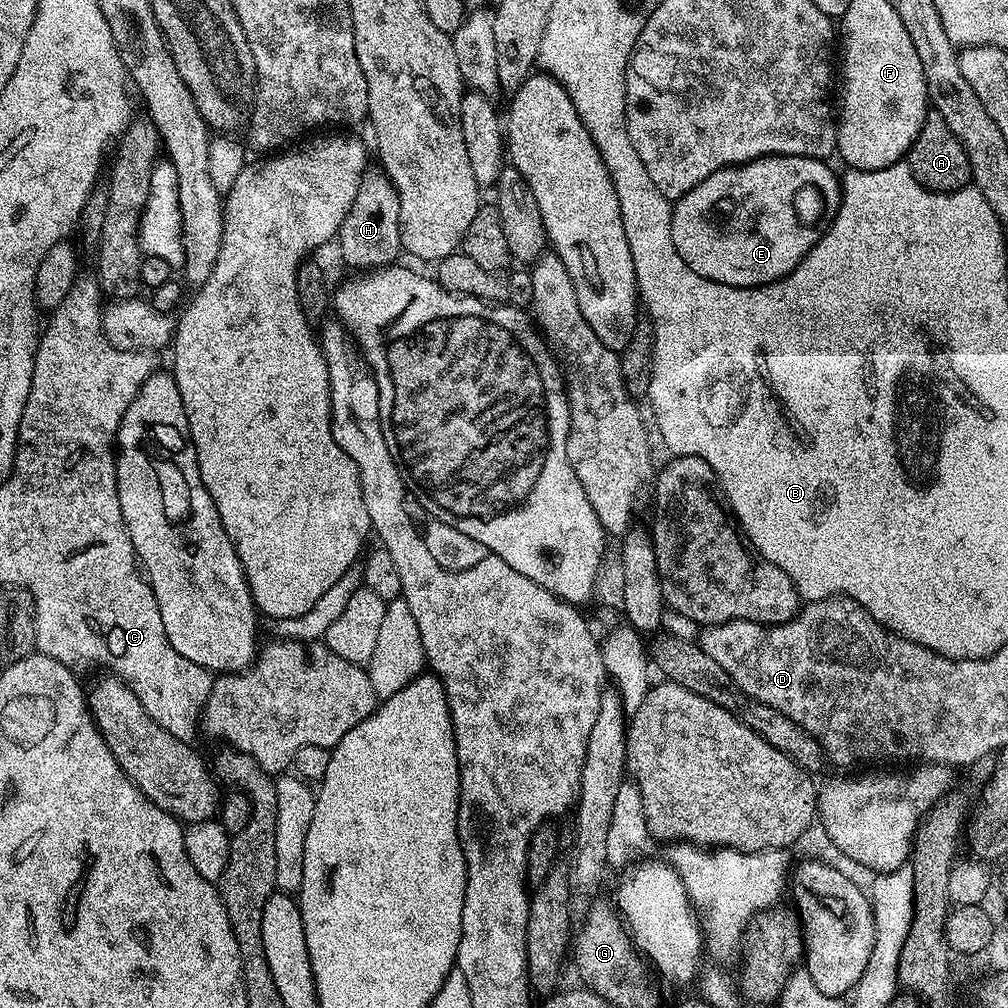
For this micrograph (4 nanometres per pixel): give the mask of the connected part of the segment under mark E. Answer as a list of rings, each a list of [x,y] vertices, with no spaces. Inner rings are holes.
[[[763,156],[745,164],[734,164],[730,168],[723,168],[710,174],[710,178],[698,182],[694,190],[690,190],[672,204],[674,246],[682,262],[686,262],[686,266],[690,266],[690,270],[694,270],[702,278],[735,288],[760,288],[763,284],[781,280],[783,276],[795,270],[798,262],[802,262],[802,258],[806,258],[806,254],[820,241],[822,234],[831,226],[832,219],[838,214],[840,197],[840,176],[832,173],[831,166],[824,160],[815,160],[809,156]]]

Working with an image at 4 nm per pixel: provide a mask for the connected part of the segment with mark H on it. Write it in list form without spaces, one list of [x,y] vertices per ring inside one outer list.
[[[380,170],[372,171],[365,171],[358,186],[358,198],[354,198],[354,206],[350,206],[350,214],[346,214],[338,233],[340,256],[346,263],[353,264],[356,270],[392,266],[402,256],[400,199],[388,176]]]

